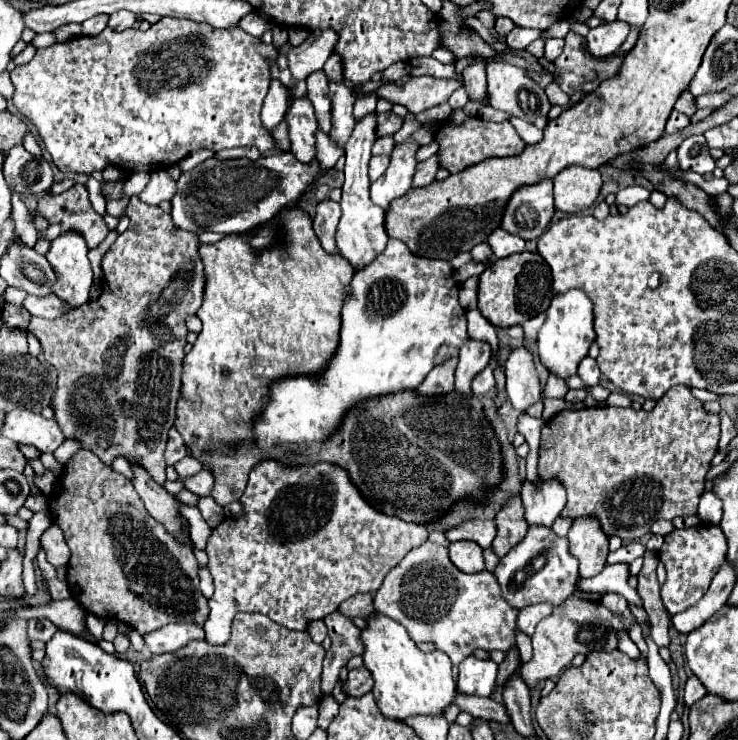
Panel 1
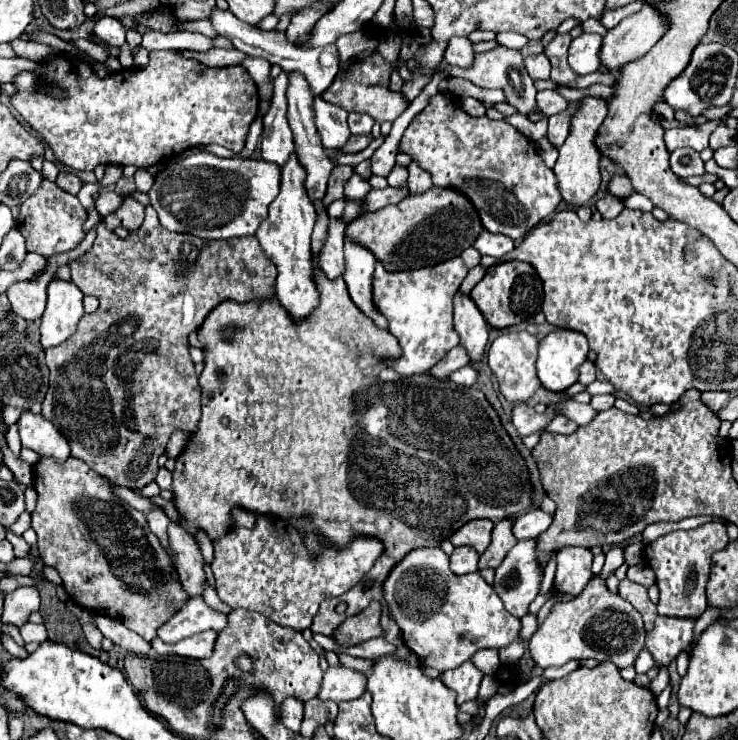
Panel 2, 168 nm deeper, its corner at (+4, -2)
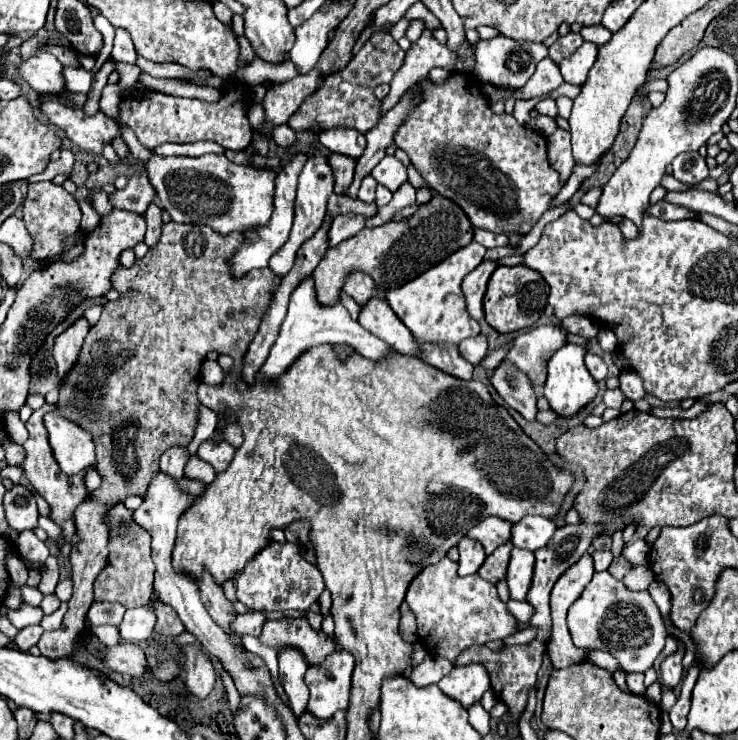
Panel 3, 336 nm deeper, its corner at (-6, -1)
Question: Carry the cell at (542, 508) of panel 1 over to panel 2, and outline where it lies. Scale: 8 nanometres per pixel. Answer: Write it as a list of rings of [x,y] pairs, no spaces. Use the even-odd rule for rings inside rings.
[[[531,509],[517,519],[513,519],[513,535],[521,539],[537,539],[551,525],[551,515],[541,509]]]

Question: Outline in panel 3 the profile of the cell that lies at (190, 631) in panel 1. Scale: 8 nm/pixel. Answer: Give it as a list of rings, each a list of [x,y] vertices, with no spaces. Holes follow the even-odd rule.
[[[245,612],[245,614],[235,616],[235,620],[231,622],[231,630],[239,636],[243,636],[243,634],[259,636],[263,622],[265,622],[265,616],[261,612]]]

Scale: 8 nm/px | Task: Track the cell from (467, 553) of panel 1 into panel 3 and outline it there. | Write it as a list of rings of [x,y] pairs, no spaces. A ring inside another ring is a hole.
[[[463,538],[459,544],[459,576],[469,576],[469,574],[475,574],[483,560],[485,560],[485,550],[483,546],[477,542],[477,540],[471,540],[471,538]]]

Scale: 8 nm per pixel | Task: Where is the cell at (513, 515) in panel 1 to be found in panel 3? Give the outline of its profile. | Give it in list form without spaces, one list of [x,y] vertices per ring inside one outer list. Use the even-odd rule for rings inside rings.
[[[509,540],[503,546],[499,546],[493,554],[489,554],[487,560],[483,562],[483,568],[479,568],[479,576],[493,582],[493,584],[497,584],[501,578],[505,578],[511,550],[513,550],[513,542]]]

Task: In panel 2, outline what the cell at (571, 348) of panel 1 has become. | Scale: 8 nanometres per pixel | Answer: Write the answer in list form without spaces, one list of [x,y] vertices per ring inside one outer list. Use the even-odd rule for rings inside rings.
[[[557,329],[549,333],[539,345],[537,375],[545,389],[563,393],[579,377],[579,365],[587,359],[587,339],[569,329]]]

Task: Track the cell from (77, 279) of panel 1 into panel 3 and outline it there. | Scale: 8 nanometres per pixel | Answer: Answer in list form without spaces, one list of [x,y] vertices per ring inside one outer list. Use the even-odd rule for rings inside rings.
[[[81,316],[65,332],[61,332],[55,338],[53,358],[59,368],[59,380],[67,374],[67,368],[71,368],[71,364],[75,364],[75,356],[79,354],[79,348],[83,346],[87,332],[89,332],[89,322],[85,316]]]

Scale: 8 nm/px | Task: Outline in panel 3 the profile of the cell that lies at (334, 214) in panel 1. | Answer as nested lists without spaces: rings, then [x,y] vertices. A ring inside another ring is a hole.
[[[351,270],[345,278],[345,284],[343,284],[343,292],[347,296],[351,296],[357,304],[363,304],[367,302],[367,298],[373,296],[375,292],[375,282],[371,280],[369,274],[361,272],[361,270]]]

